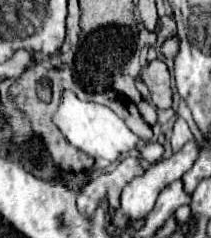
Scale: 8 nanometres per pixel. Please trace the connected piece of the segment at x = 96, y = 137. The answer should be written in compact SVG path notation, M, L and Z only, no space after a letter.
M64 91L60 107L54 113L54 123L56 123L56 127L60 127L60 131L68 143L72 143L76 149L84 151L86 155L92 155L94 159L114 161L118 155L136 149L136 145L140 141L140 137L134 135L130 129L126 129L126 123L112 109L108 109L100 103L80 101L72 91Z

